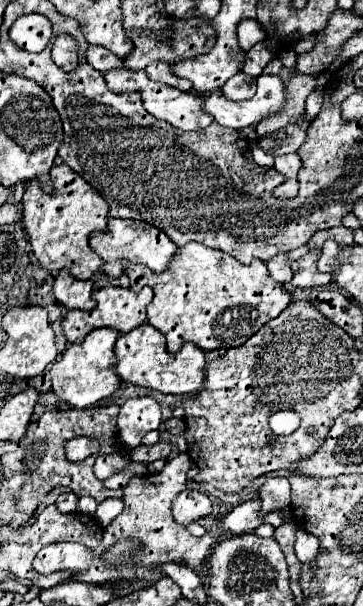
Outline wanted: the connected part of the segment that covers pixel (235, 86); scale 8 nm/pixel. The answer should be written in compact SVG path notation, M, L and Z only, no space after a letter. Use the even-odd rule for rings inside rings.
M239 72L221 88L221 92L227 100L241 102L241 100L249 100L255 94L255 88L257 88L255 78L247 76L245 72Z

